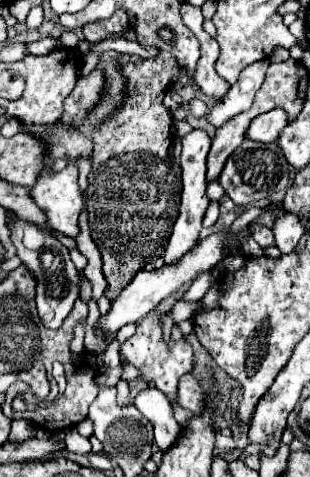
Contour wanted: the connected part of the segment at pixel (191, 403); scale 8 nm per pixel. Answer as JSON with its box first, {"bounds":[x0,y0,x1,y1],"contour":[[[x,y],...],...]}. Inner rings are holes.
{"bounds":[176,375,206,413],"contour":[[[182,375],[180,377],[180,383],[178,383],[178,393],[176,393],[176,403],[192,413],[198,413],[202,407],[204,407],[204,399],[206,399],[206,393],[204,389],[200,387],[200,383],[190,375]]]}

